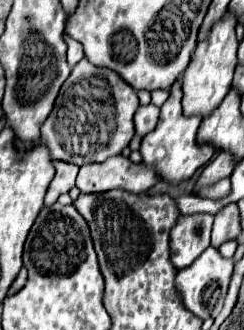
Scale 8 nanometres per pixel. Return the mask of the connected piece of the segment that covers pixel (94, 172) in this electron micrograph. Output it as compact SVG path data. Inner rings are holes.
M119 155L107 159L107 163L89 163L79 169L77 189L81 193L105 193L111 189L125 189L129 193L145 193L155 183L159 175L149 165L135 165L127 157Z

